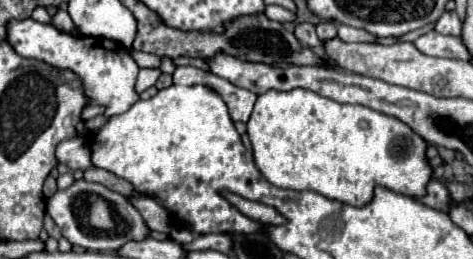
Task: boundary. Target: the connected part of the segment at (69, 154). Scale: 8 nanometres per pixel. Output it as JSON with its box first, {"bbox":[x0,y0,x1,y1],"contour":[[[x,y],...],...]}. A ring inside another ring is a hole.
{"bbox":[55,137,93,171],"contour":[[[75,137],[75,139],[67,139],[67,141],[61,141],[57,145],[57,151],[55,151],[59,163],[65,163],[71,171],[85,171],[89,167],[93,167],[91,163],[91,151],[85,143],[83,137]]]}

